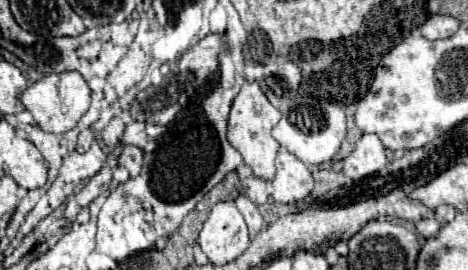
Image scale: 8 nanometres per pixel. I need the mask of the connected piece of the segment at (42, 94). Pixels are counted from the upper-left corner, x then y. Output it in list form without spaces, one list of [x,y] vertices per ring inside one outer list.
[[[80,72],[48,74],[24,90],[22,104],[36,118],[36,122],[42,130],[62,134],[62,132],[72,130],[78,124],[78,120],[82,118],[82,114],[90,108],[90,88]]]

